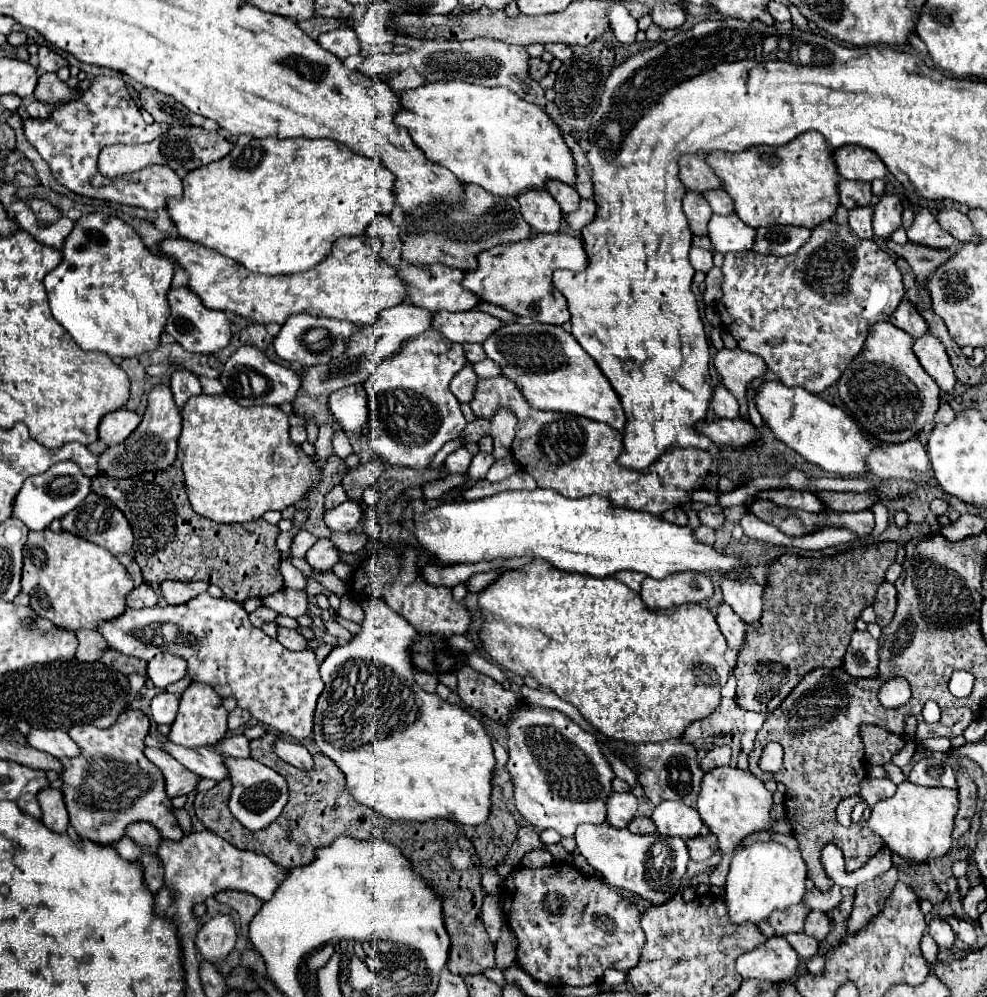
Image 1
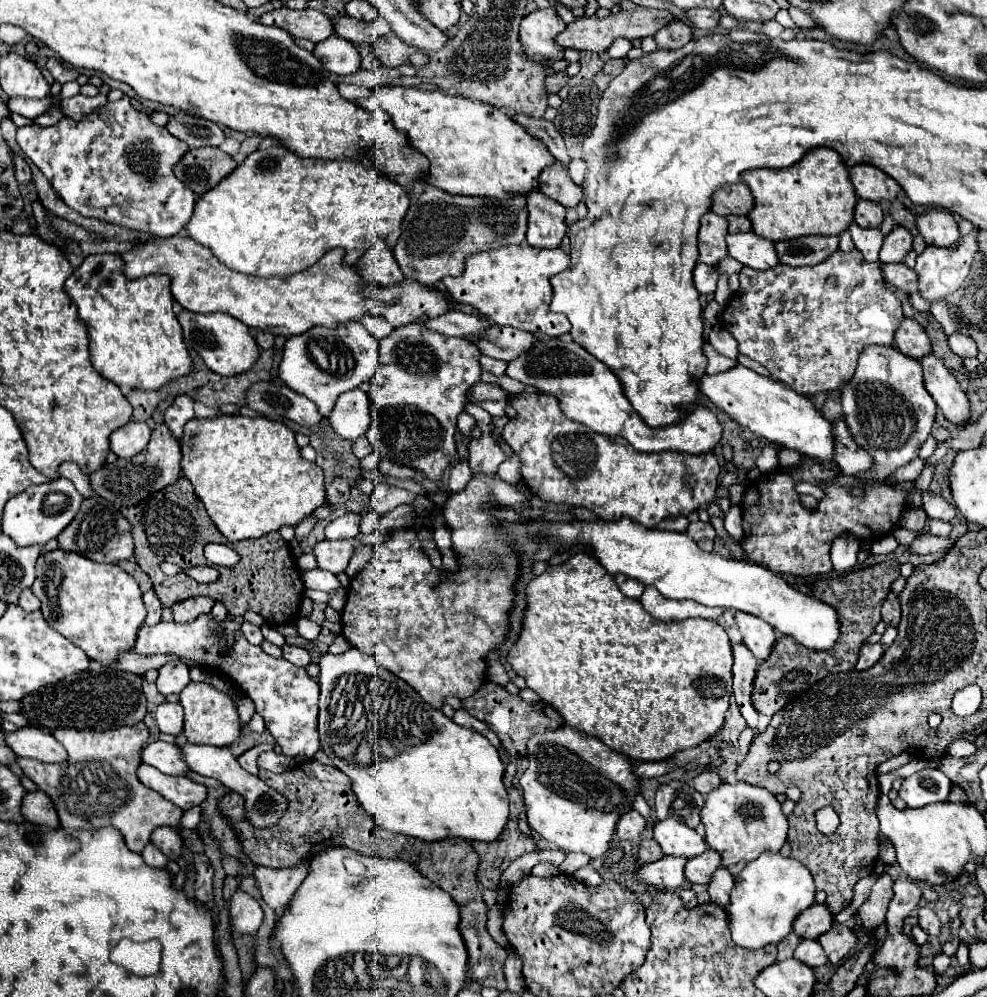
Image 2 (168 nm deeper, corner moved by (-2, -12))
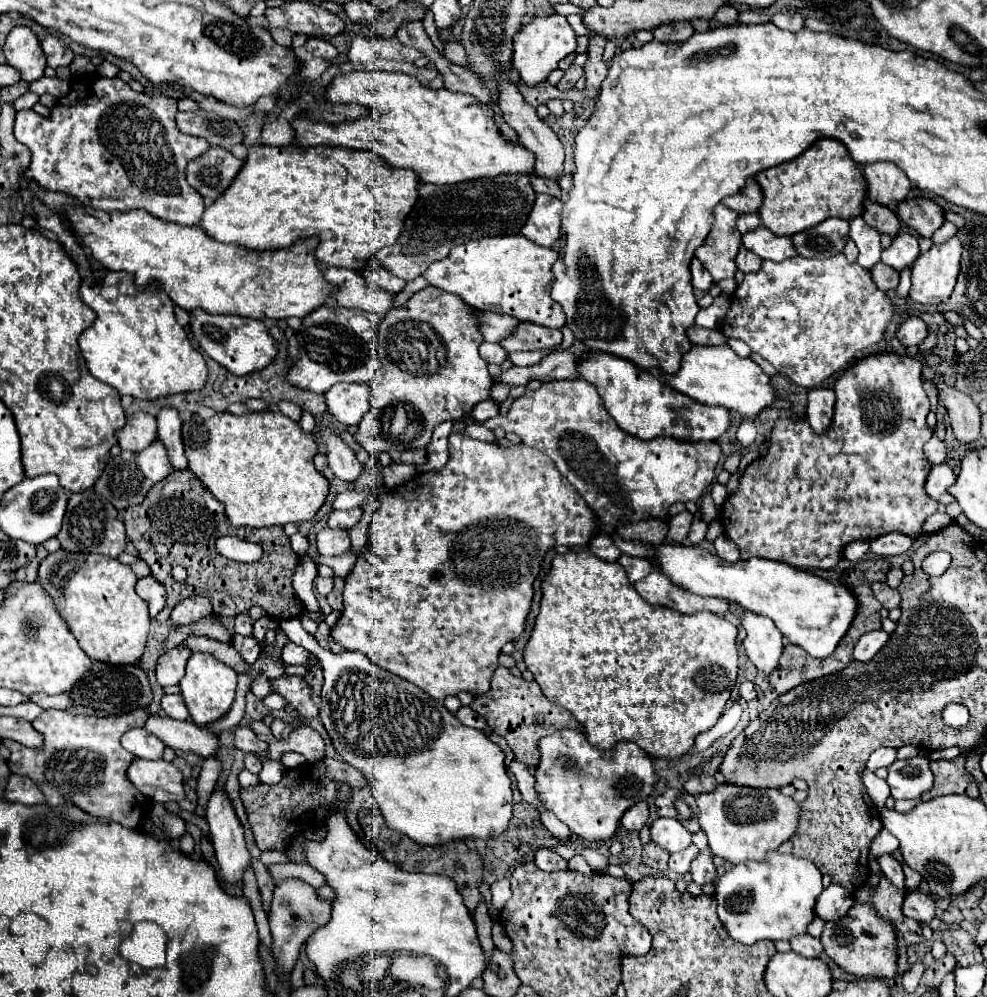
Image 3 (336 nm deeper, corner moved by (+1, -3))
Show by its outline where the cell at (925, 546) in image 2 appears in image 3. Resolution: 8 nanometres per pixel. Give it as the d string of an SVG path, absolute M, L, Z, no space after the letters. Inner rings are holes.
M890 532L890 534L884 534L884 536L876 538L876 540L872 540L870 550L876 556L896 556L896 554L908 552L912 548L912 544L914 544L912 536Z

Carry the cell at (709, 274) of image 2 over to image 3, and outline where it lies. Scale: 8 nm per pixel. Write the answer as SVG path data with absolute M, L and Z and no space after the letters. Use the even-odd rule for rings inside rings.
M696 258L692 260L690 272L692 272L692 286L694 286L694 288L706 292L706 290L712 286L712 276L710 276L710 272L700 264L700 260L696 260Z

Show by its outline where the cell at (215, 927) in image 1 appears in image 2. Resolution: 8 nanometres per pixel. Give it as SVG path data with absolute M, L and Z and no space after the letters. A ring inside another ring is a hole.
M245 891L231 895L231 929L239 933L255 933L263 921L263 911L255 898Z

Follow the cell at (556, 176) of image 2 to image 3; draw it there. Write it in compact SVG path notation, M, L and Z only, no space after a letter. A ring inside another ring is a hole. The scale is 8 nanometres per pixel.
M506 80L500 82L500 110L504 116L504 122L516 130L520 144L536 154L536 166L534 166L534 176L538 178L548 178L548 180L560 180L564 174L564 148L554 130L536 116L536 110L524 102L520 92Z

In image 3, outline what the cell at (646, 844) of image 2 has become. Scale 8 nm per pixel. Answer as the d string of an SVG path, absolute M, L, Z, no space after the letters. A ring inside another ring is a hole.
M644 844L642 848L642 862L660 870L660 872L666 872L666 860L668 860L668 852L664 852L664 848L660 848L658 844Z

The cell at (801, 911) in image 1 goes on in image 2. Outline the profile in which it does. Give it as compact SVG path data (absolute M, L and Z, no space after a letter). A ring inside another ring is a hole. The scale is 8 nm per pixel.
M827 903L811 905L795 921L795 933L803 939L817 939L821 933L833 927L833 913L827 909Z

